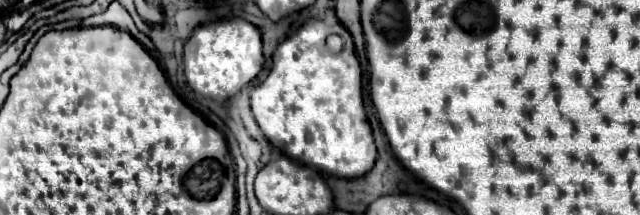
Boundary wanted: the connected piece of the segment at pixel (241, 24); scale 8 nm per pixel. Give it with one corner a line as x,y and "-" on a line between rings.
240,17
197,26
191,38
185,42
183,70
187,84
193,88
193,92
215,102
233,98
243,86
256,78
263,64
265,58
261,52
261,32
251,22

